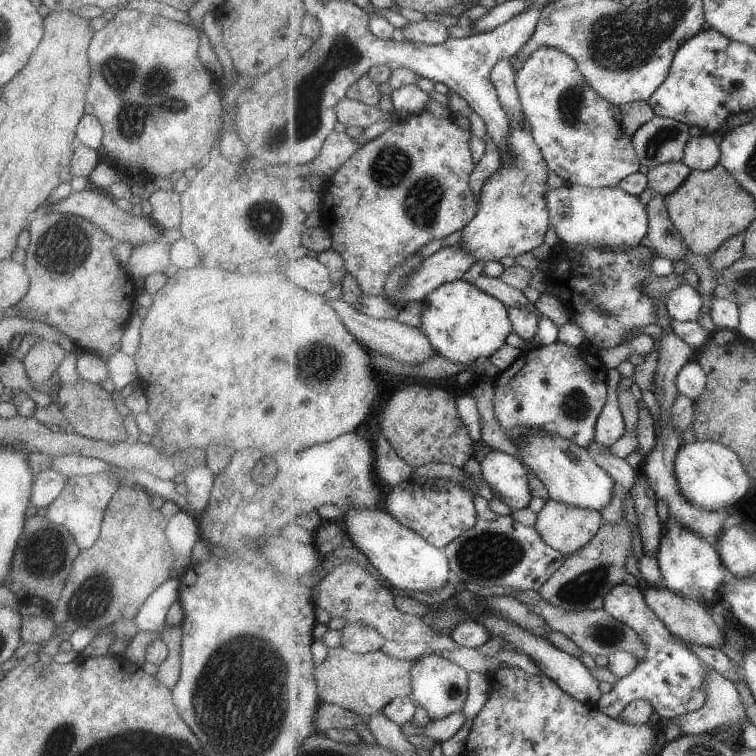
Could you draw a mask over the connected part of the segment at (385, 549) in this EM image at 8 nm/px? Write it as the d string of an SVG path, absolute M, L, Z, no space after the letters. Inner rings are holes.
M358 509L341 518L348 528L349 538L365 554L382 576L405 592L435 594L450 582L450 558L443 549L431 545L424 534L414 532L399 523L385 509Z

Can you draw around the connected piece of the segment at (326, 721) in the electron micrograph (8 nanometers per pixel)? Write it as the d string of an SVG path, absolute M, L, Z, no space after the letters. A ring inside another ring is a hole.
M321 701L314 720L314 726L315 730L319 733L329 733L334 729L354 730L355 723L360 720L361 717L366 717L367 719L364 723L368 724L369 716L359 716L341 706Z

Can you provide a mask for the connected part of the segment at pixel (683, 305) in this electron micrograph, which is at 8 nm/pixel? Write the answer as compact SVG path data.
M680 285L668 295L667 309L674 320L697 321L701 308L703 308L703 298L693 285Z

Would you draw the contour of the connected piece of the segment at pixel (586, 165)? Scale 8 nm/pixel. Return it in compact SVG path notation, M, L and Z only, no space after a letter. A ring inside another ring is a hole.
M543 46L524 63L517 74L516 84L524 112L532 125L531 133L540 147L548 168L565 180L566 184L591 189L620 187L623 180L641 170L642 162L632 138L621 132L620 108L604 100L586 84L574 57L562 52L561 49Z

